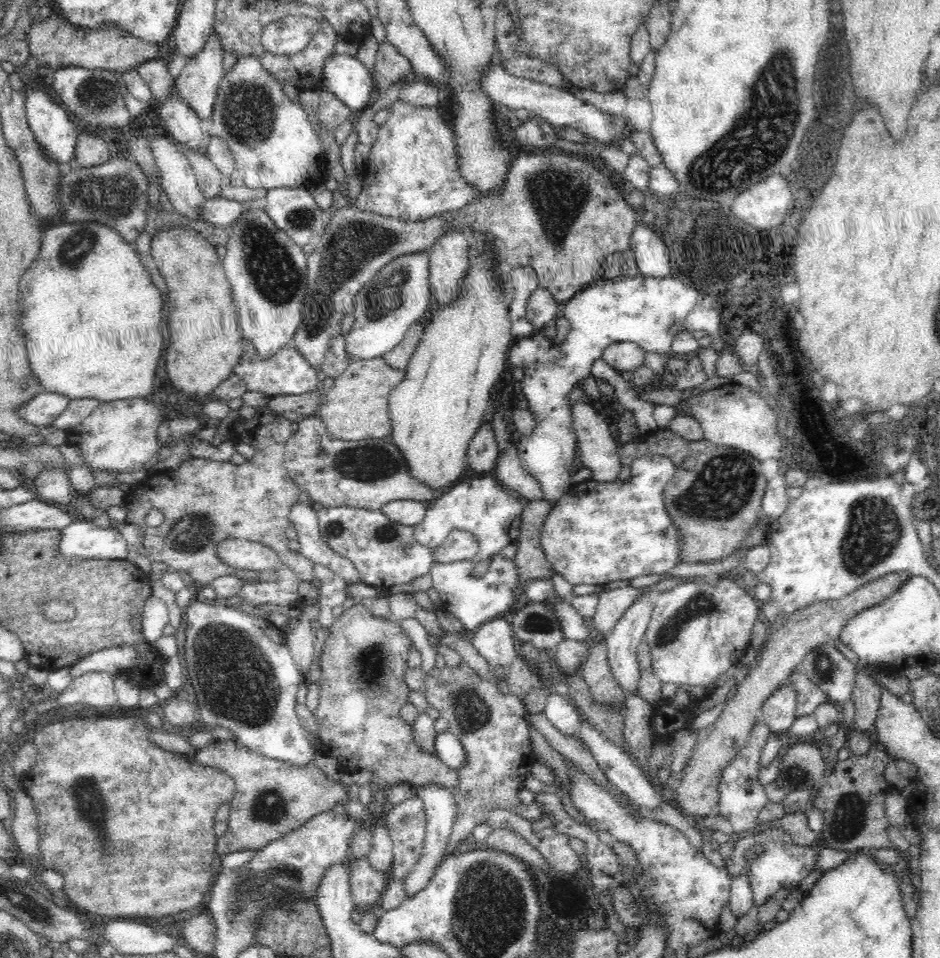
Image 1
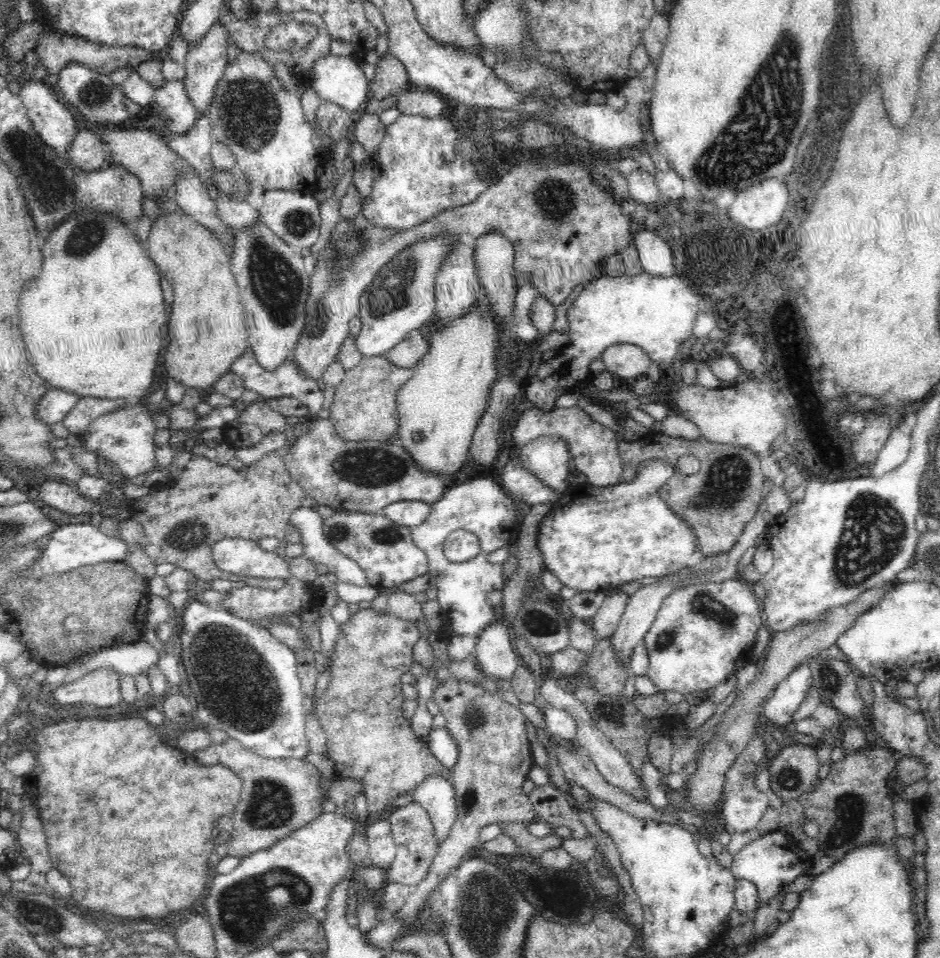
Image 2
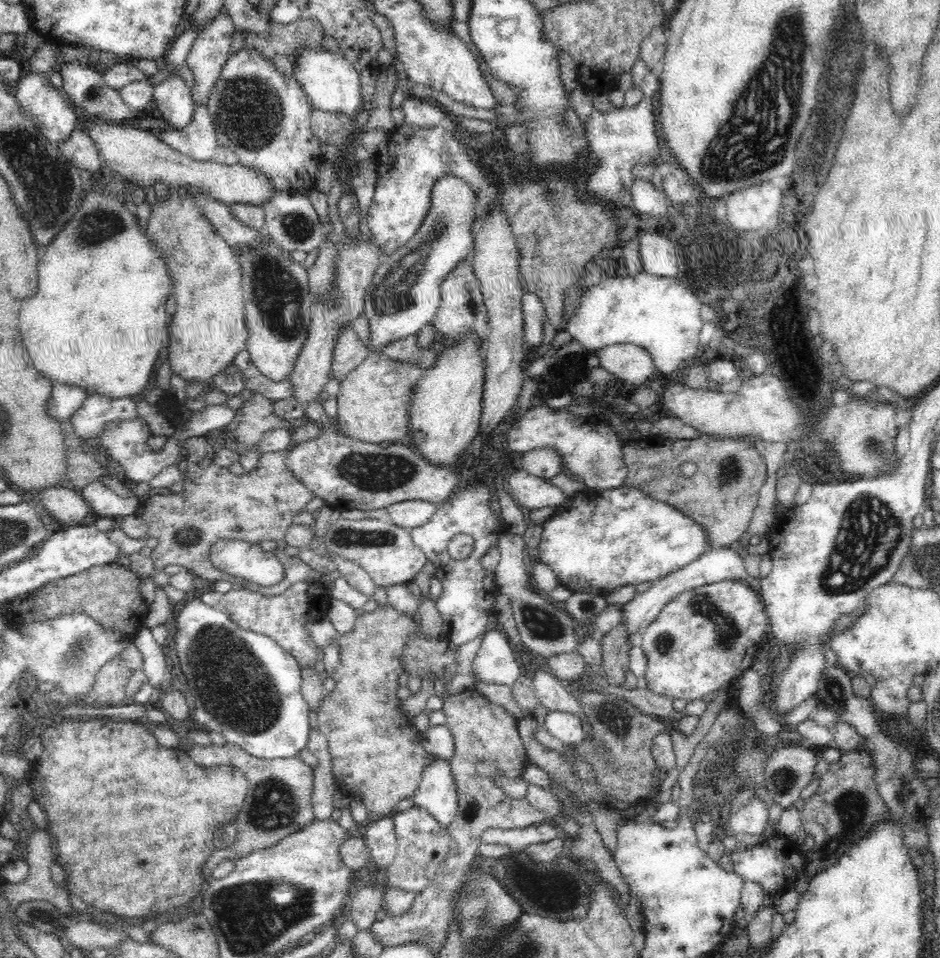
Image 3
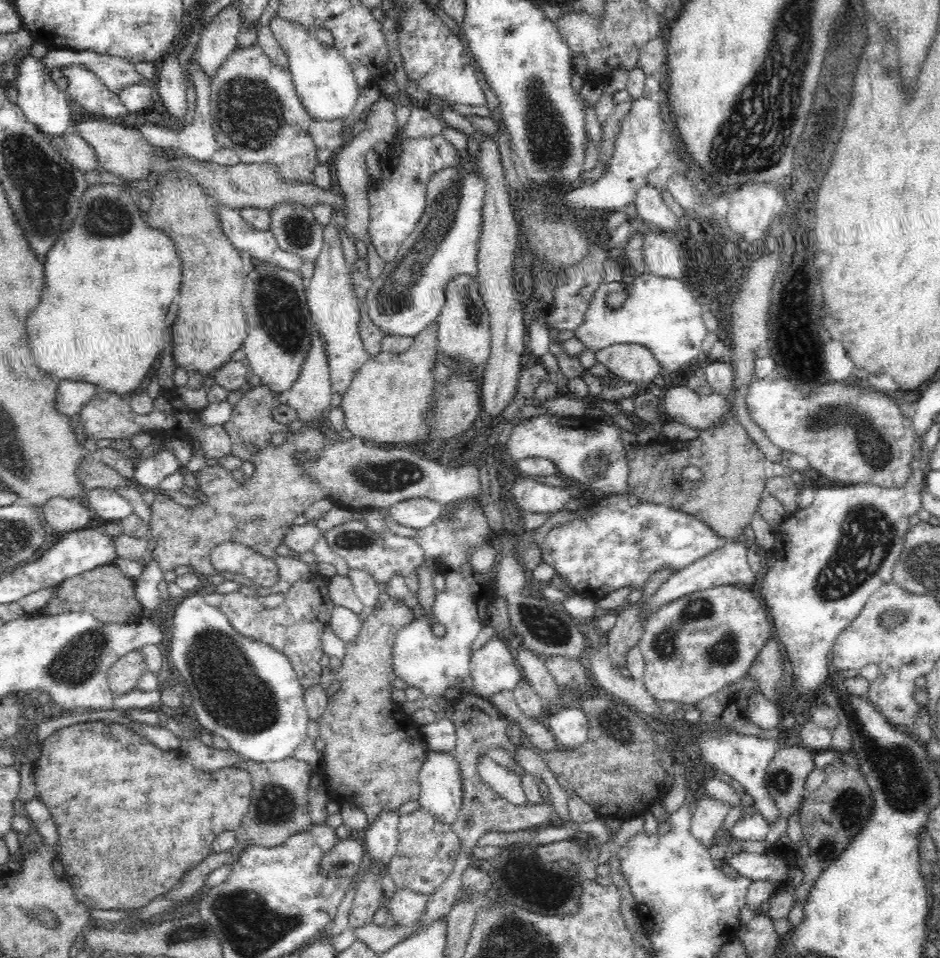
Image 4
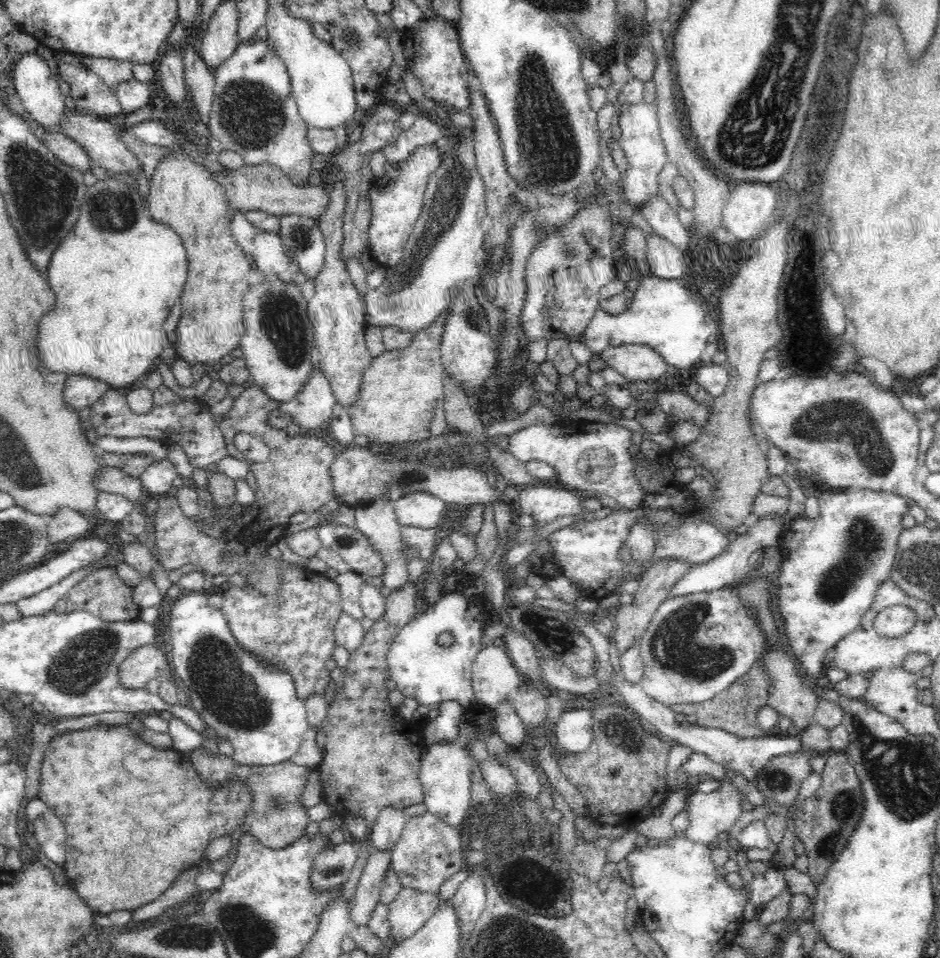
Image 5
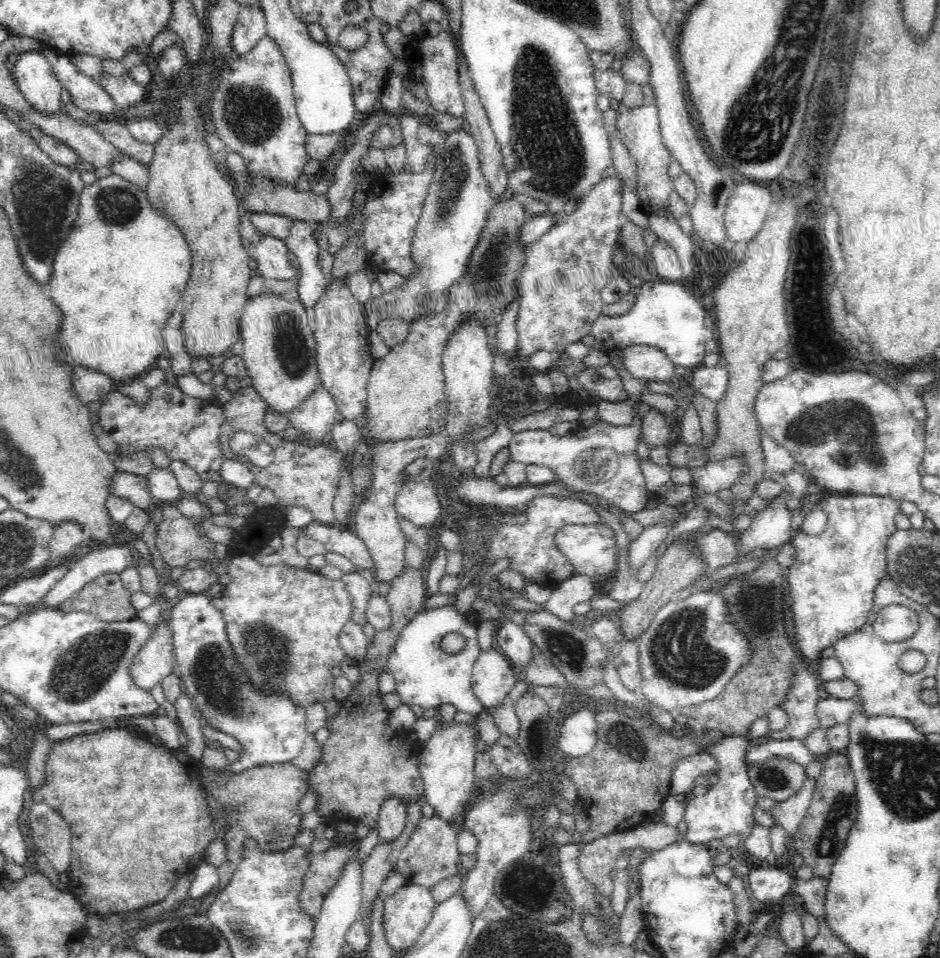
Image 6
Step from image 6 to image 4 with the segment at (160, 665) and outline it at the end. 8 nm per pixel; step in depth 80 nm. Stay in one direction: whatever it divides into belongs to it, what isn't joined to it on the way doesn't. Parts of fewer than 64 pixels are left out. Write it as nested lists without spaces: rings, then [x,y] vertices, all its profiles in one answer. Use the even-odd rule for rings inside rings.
[[[135,650],[118,658],[110,670],[106,672],[108,675],[108,687],[114,691],[114,695],[123,695],[128,693],[136,686],[138,678],[148,672],[148,663],[144,661],[142,651]]]

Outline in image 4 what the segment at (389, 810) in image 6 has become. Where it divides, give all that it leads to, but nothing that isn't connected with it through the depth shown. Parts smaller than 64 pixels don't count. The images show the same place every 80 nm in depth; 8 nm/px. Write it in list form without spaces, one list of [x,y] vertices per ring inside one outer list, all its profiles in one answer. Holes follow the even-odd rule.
[[[384,811],[365,829],[364,846],[369,858],[377,860],[384,868],[396,854],[399,839],[397,811]]]

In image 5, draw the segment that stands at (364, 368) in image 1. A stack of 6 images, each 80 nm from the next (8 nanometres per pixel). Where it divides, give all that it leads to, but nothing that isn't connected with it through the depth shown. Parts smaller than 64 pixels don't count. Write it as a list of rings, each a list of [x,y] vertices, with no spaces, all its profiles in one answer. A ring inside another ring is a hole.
[[[445,311],[434,323],[418,331],[406,348],[387,350],[373,357],[354,405],[345,409],[356,434],[364,434],[371,443],[402,444],[435,437],[446,430],[441,342],[447,314]]]

